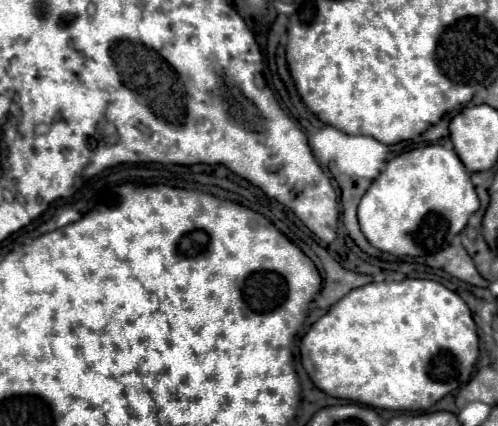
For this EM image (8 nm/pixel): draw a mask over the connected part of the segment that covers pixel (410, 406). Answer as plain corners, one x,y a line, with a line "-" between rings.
406,278
400,282
372,282
348,292
300,342
302,366
322,392
388,410
426,410
452,390
464,386
478,358
478,334
468,304
434,280

